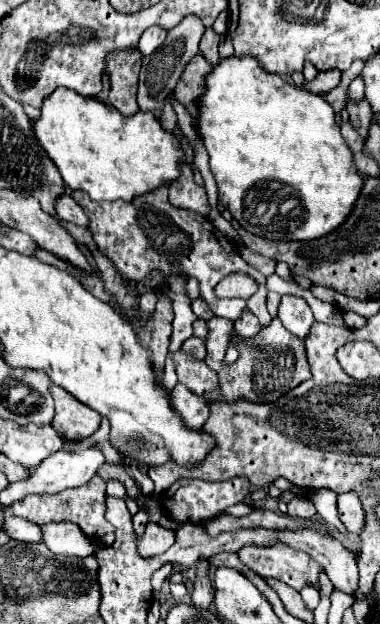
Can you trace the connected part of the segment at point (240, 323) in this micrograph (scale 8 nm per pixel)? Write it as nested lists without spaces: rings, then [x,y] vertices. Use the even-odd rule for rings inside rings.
[[[245,310],[239,320],[234,322],[234,331],[241,338],[256,336],[256,316],[250,310]]]

